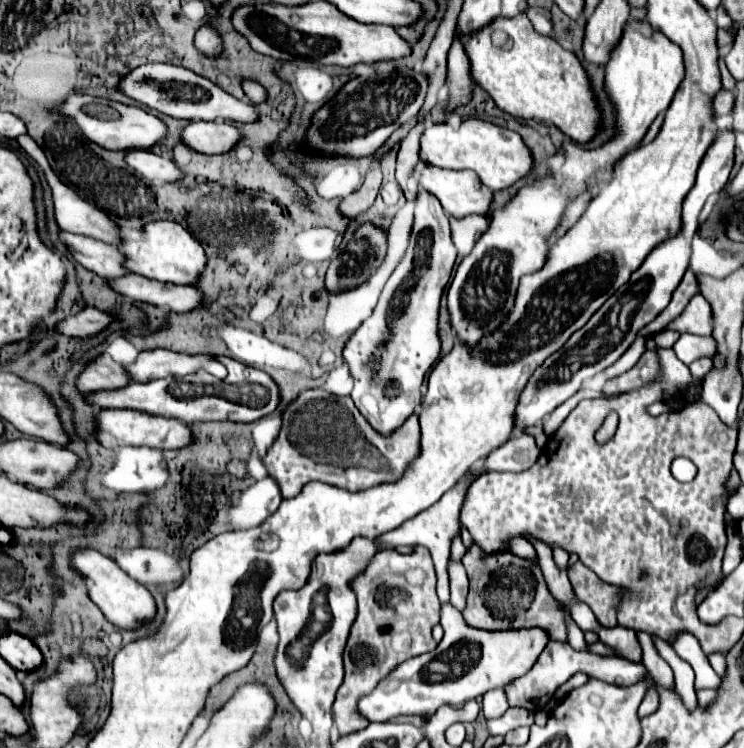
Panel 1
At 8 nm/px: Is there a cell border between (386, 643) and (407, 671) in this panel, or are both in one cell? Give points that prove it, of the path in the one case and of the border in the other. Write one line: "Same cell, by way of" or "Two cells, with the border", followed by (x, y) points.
Two cells, with the border (369, 723), (357, 711), (357, 703), (359, 703), (360, 698), (374, 690), (397, 665), (414, 656), (420, 656), (420, 654), (435, 650), (437, 644)

